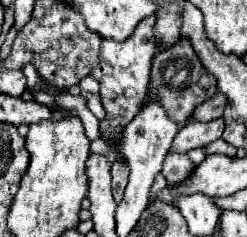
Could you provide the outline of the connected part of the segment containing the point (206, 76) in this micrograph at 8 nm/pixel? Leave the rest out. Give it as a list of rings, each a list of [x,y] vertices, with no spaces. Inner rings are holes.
[[[181,38],[173,46],[155,54],[153,66],[151,66],[149,94],[147,94],[147,100],[143,102],[143,106],[147,106],[151,100],[157,100],[161,104],[161,108],[167,112],[167,116],[173,122],[183,126],[189,120],[189,114],[193,112],[193,108],[199,106],[201,102],[205,102],[215,92],[217,92],[217,80],[207,70],[203,70],[201,60],[193,52],[191,42]]]

